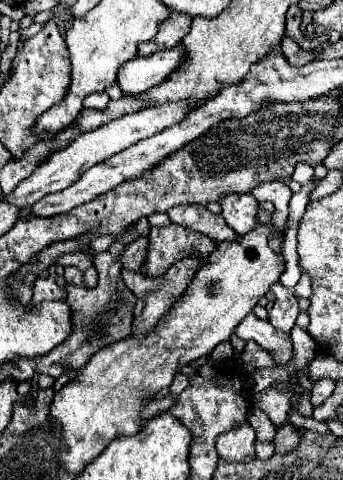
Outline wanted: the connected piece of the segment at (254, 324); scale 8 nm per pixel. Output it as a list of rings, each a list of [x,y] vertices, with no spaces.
[[[249,314],[247,318],[243,318],[243,322],[239,322],[235,334],[243,340],[255,340],[273,356],[277,366],[287,366],[293,360],[291,336],[283,330],[277,330],[267,320],[259,320],[257,316]]]

